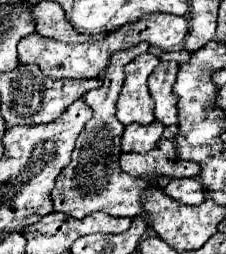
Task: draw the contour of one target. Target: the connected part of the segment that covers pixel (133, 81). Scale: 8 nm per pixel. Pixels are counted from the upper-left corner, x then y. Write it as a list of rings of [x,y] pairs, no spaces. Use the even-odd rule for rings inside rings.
[[[145,52],[137,56],[133,62],[125,66],[125,84],[117,102],[117,118],[121,124],[151,124],[153,116],[153,100],[147,92],[147,78],[157,68],[159,58]]]

